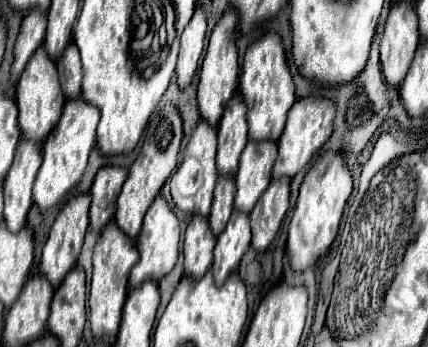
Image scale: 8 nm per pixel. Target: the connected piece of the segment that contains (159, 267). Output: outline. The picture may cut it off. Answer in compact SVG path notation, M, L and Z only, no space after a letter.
M161 194L153 200L151 208L145 214L143 228L141 228L139 238L137 238L137 248L139 248L141 258L131 270L131 278L129 278L131 288L139 286L147 278L159 282L165 274L169 274L173 270L173 266L177 262L177 256L179 256L179 220L173 214L173 210L167 206L167 202Z

